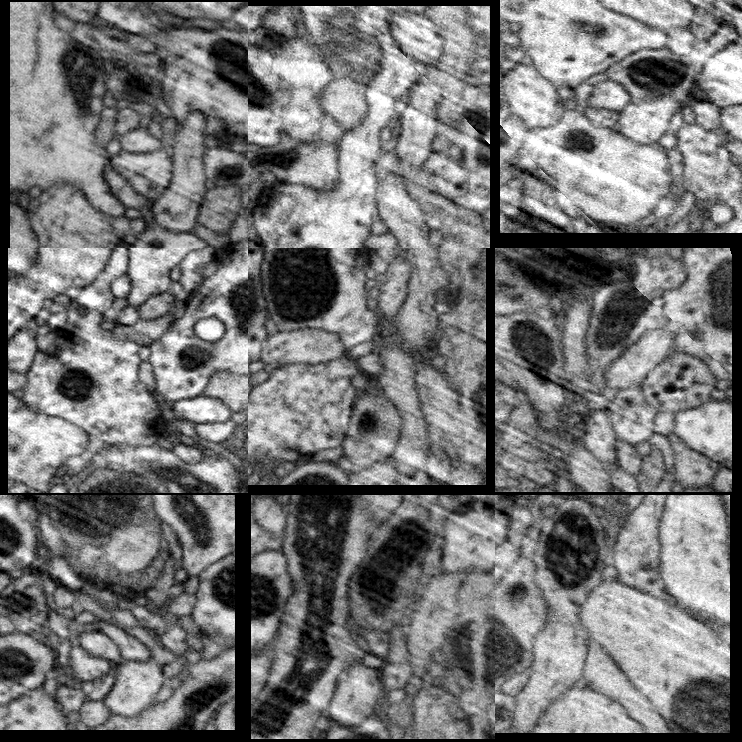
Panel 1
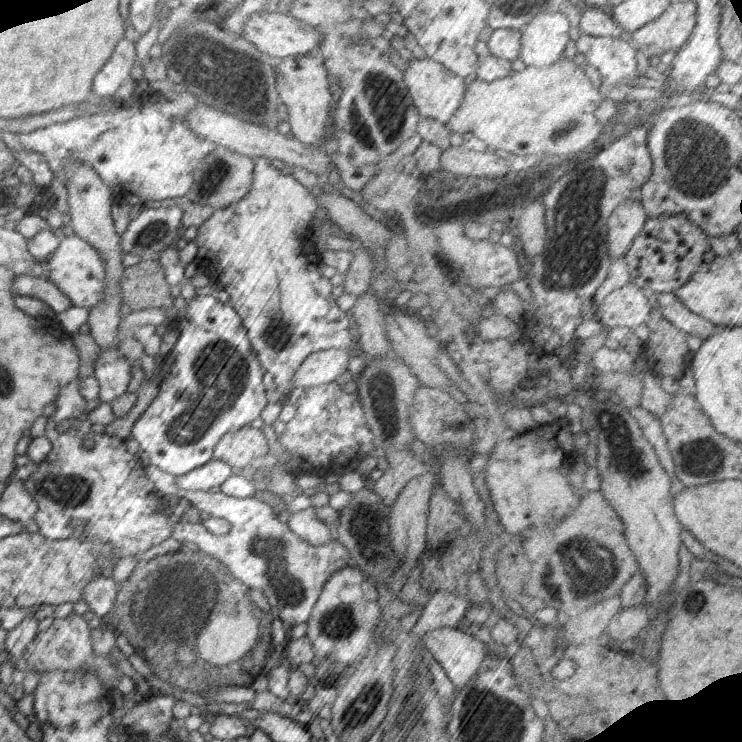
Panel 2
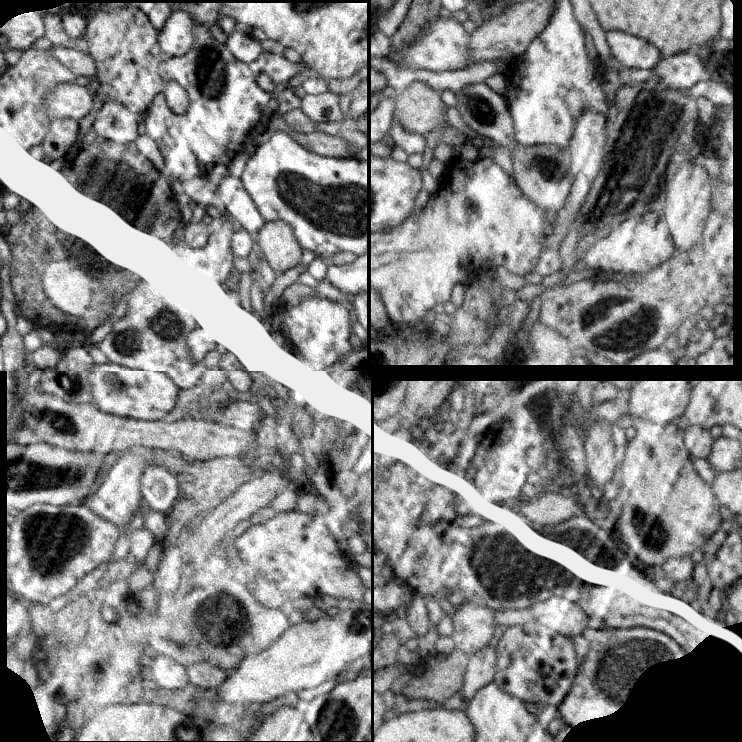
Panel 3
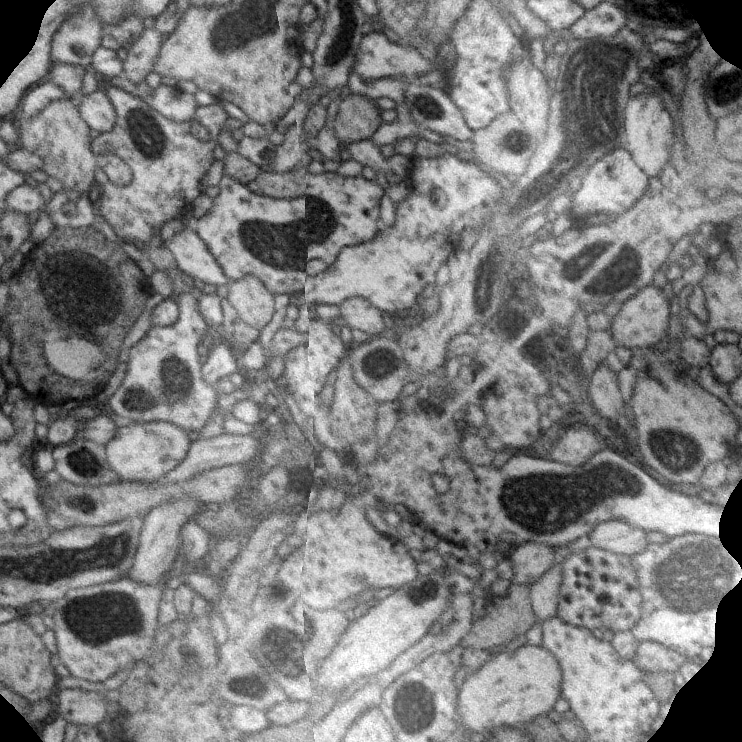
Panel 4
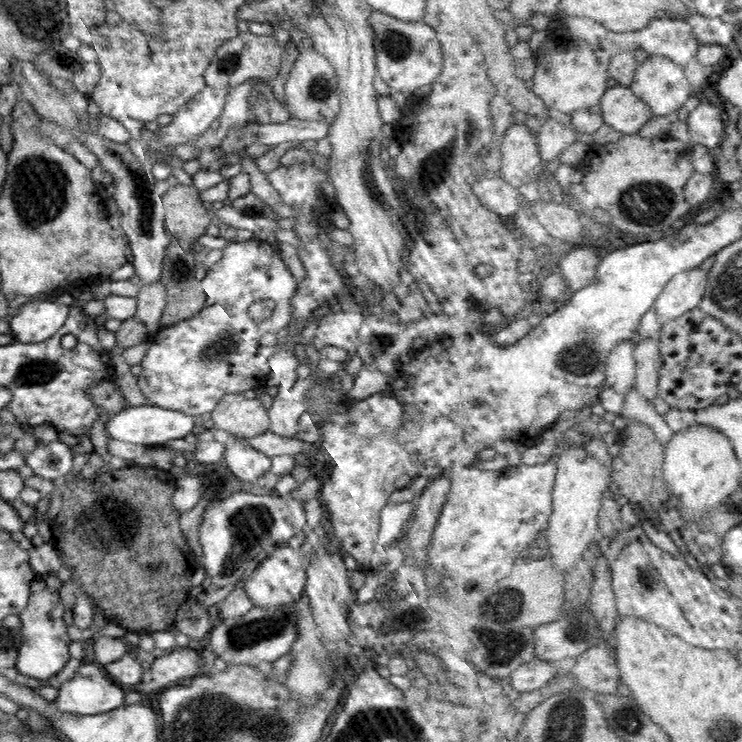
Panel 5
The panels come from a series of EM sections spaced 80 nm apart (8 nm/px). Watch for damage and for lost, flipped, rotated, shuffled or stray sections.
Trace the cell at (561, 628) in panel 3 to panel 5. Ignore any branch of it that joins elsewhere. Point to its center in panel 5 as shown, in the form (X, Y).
(684, 293)

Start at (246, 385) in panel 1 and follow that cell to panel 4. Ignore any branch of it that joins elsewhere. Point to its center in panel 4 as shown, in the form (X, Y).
(253, 302)

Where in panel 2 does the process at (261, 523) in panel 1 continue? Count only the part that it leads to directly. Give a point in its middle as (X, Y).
(305, 524)

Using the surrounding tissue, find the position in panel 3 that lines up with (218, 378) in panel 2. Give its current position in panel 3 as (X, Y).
(346, 209)

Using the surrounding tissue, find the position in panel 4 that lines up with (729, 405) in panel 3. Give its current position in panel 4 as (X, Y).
(718, 311)

